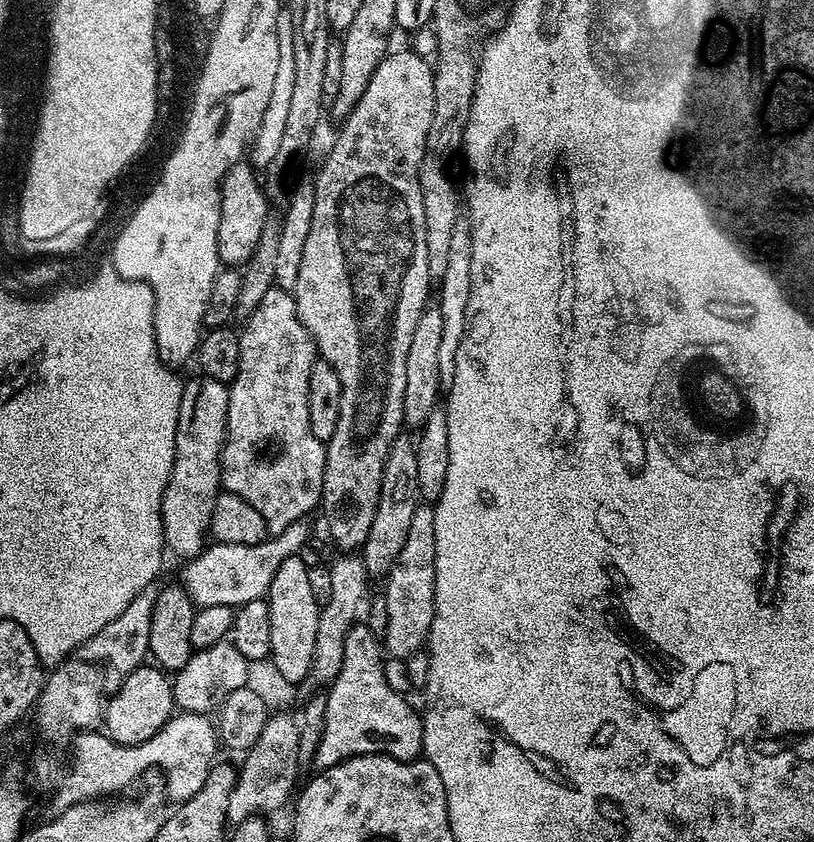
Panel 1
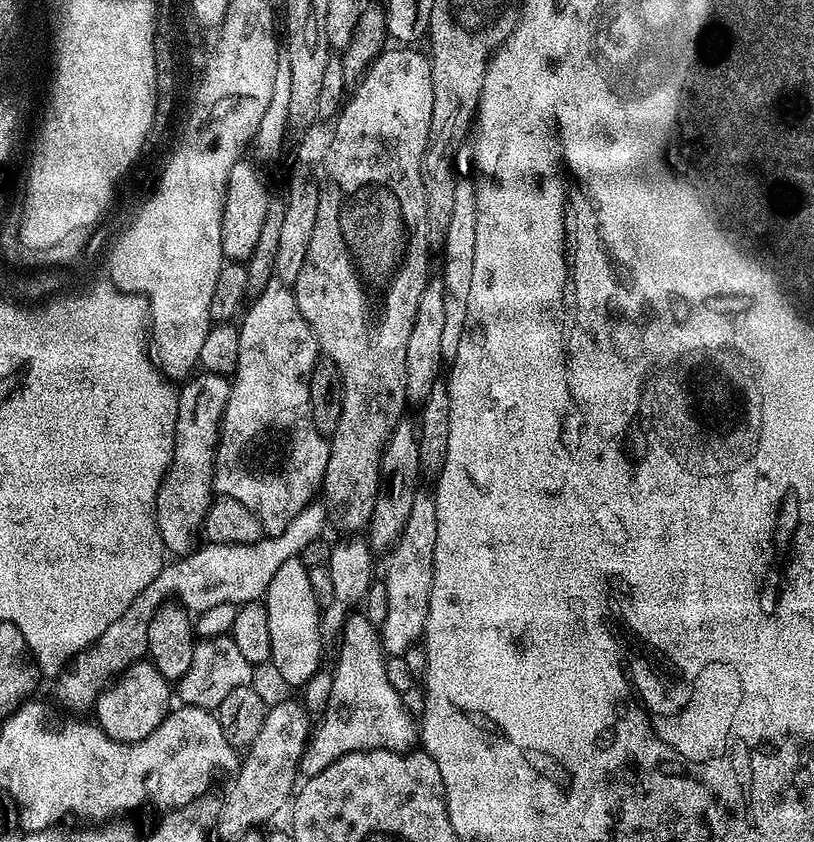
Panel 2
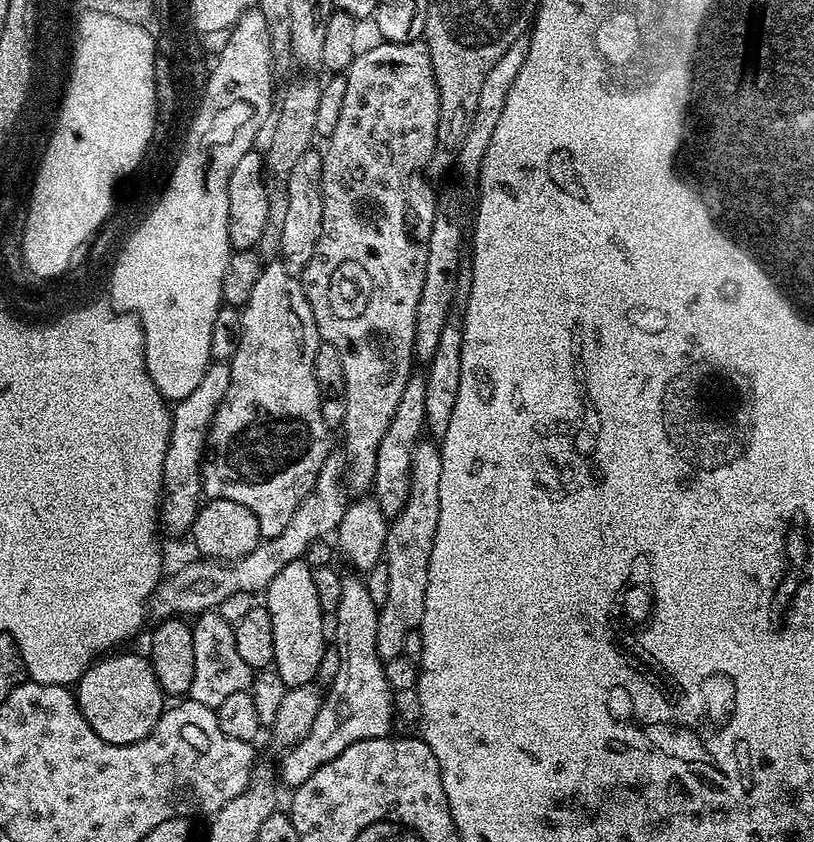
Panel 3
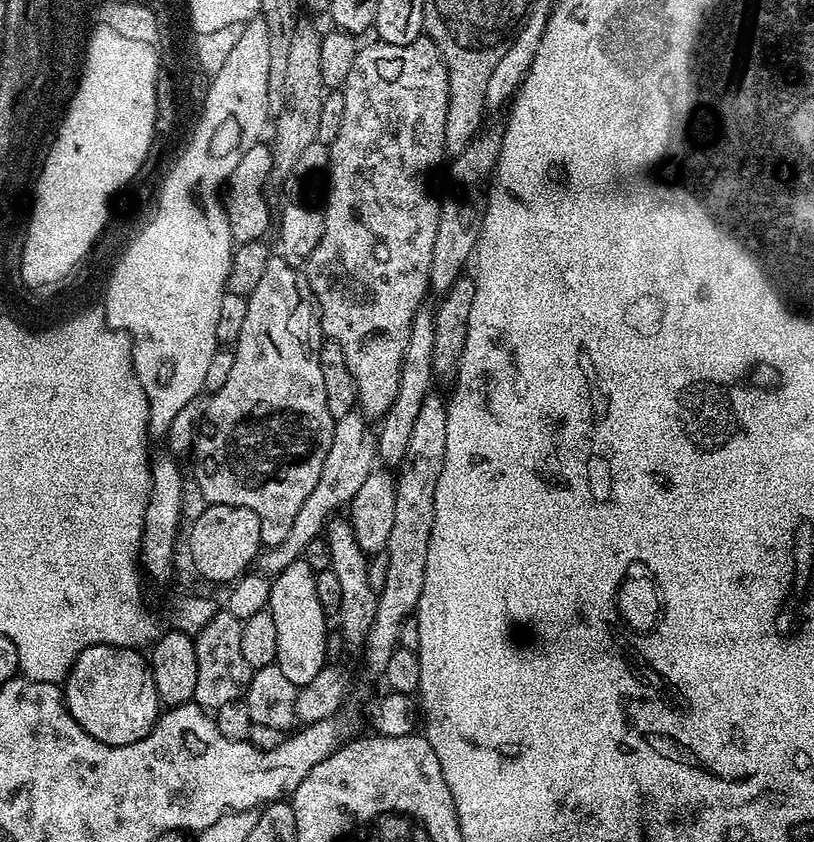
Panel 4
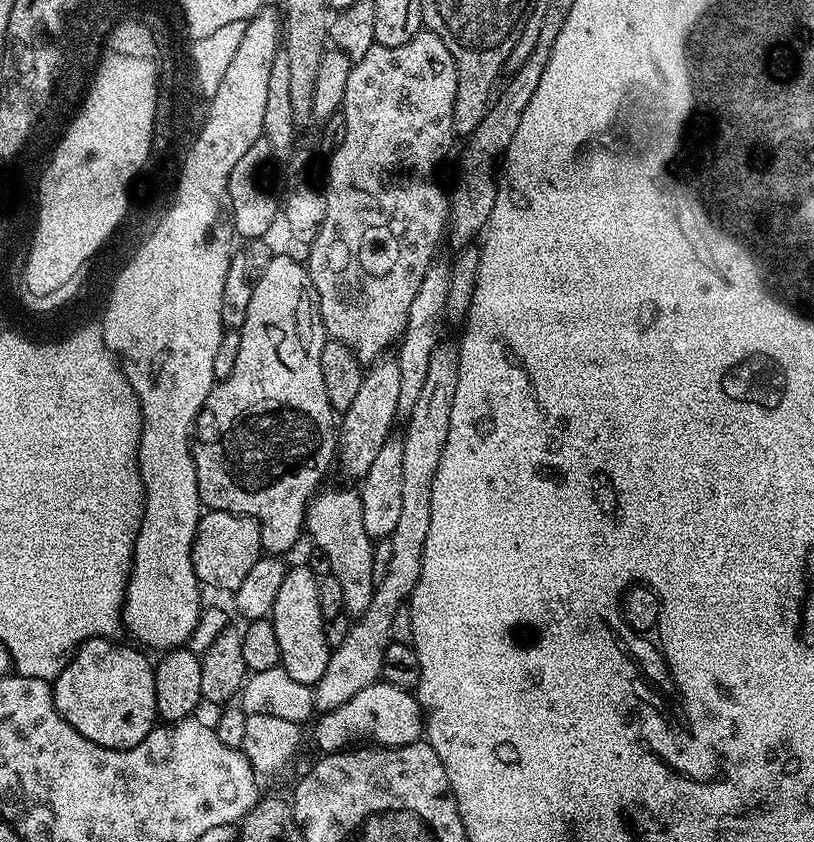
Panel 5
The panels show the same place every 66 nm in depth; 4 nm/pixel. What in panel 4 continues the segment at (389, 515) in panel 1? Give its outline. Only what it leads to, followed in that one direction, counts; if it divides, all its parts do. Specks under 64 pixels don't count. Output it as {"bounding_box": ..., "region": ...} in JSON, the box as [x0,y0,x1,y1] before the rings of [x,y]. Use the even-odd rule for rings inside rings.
{"bounding_box":[376,310,435,466],"region":[[[421,310],[412,319],[410,338],[402,354],[398,394],[394,397],[394,402],[390,402],[390,410],[386,410],[386,414],[379,421],[380,428],[378,427],[376,432],[376,451],[381,465],[398,466],[403,462],[406,446],[410,443],[410,434],[414,430],[414,422],[418,419],[418,410],[421,409],[422,402],[433,391],[432,380],[434,381],[435,376],[434,315],[431,311]]]}

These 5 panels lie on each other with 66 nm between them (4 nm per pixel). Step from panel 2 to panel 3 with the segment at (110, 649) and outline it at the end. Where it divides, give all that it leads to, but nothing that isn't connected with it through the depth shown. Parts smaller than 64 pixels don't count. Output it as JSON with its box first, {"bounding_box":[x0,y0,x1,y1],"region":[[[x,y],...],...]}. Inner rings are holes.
{"bounding_box":[158,451,350,617],"region":[[[329,451],[326,462],[314,482],[312,492],[294,510],[294,518],[286,525],[286,530],[278,534],[278,538],[264,540],[246,558],[235,562],[217,562],[207,558],[196,558],[193,564],[184,564],[172,577],[161,579],[158,596],[160,600],[160,616],[171,617],[179,608],[192,604],[194,613],[205,610],[216,610],[230,594],[250,592],[263,593],[274,582],[274,577],[290,562],[307,557],[308,547],[319,542],[323,536],[331,537],[337,526],[342,522],[342,514],[349,506],[350,493],[344,482],[346,457],[343,451]]]}

